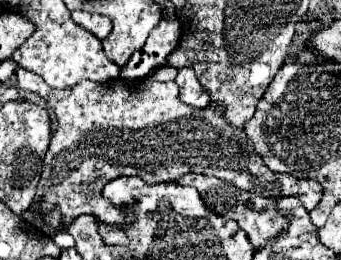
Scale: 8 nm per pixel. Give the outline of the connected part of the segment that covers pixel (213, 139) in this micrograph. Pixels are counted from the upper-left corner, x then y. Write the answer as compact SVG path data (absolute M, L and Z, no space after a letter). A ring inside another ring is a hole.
M160 65L148 77L144 77L142 81L134 81L134 83L110 81L110 83L102 85L102 83L94 83L94 81L80 81L78 85L74 85L70 89L52 89L36 73L30 73L24 69L16 71L18 87L44 97L48 101L48 105L52 107L52 111L56 113L56 121L58 121L58 127L50 139L48 153L42 161L42 179L38 183L36 197L30 207L34 211L36 227L42 225L44 211L50 209L52 205L60 207L62 225L70 223L74 217L84 215L84 213L96 215L100 221L114 225L114 227L124 225L128 221L126 215L120 209L116 209L112 203L106 203L100 197L104 183L114 177L122 177L122 175L136 175L136 177L142 177L146 183L168 183L168 181L174 181L176 177L192 171L192 173L202 173L202 175L214 175L214 177L224 179L244 191L260 193L262 197L274 199L274 197L282 197L282 195L294 195L302 201L302 205L308 211L318 205L318 201L322 197L322 187L316 181L298 179L288 173L280 175L280 173L270 171L264 165L264 161L254 153L252 145L248 143L246 131L228 125L224 121L224 117L220 115L222 111L218 107L194 109L194 107L184 105L178 99L178 85L174 81L176 73L178 73L178 69L174 69L170 65Z

